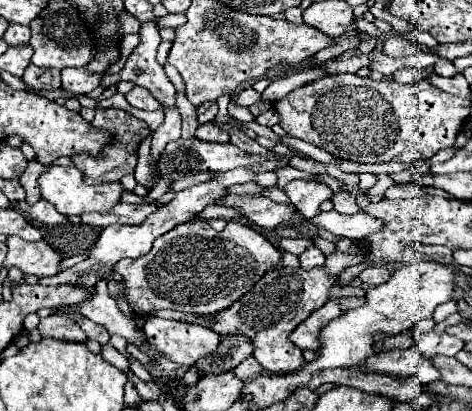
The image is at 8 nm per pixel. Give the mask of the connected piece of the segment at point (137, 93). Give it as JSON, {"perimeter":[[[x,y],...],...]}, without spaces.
{"perimeter":[[[135,86],[131,92],[127,92],[125,98],[131,106],[135,106],[139,110],[157,110],[159,108],[159,102],[149,94],[149,90],[139,88],[139,86]]]}

